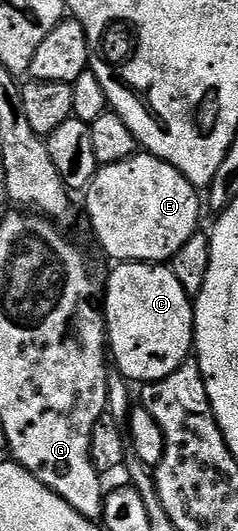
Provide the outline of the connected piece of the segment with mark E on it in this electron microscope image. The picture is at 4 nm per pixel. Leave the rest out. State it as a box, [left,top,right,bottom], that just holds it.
[84,153,204,265]

